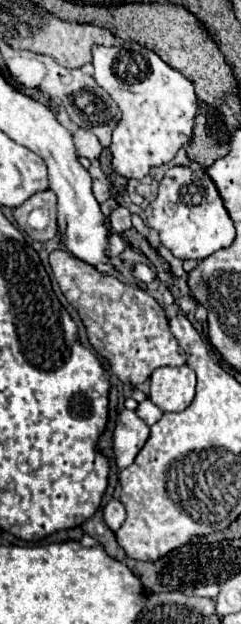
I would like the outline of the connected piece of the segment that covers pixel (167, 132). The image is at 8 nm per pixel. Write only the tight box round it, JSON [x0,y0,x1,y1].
[93,41,197,179]

